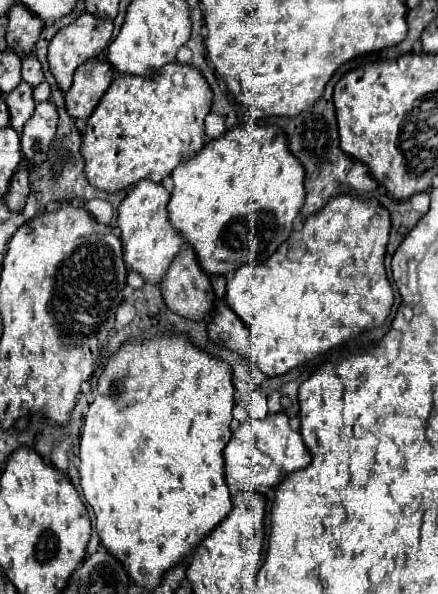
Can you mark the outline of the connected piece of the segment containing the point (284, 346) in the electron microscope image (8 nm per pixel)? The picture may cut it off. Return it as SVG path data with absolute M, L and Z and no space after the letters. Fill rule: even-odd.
M337 196L331 198L319 212L309 216L303 228L291 234L273 258L263 264L241 266L233 274L227 282L225 304L249 328L251 348L255 350L257 366L265 376L287 374L289 370L343 346L361 332L385 324L393 306L393 290L383 266L389 230L389 212L375 198L361 200L355 196ZM295 242L303 242L307 252L299 260L289 260L287 250Z

